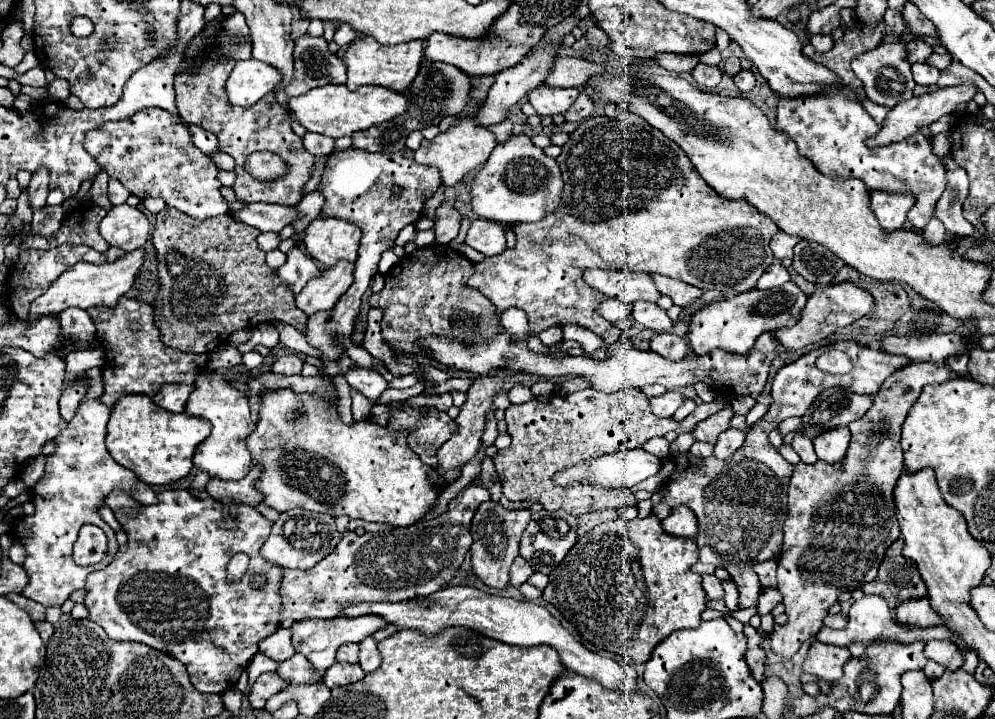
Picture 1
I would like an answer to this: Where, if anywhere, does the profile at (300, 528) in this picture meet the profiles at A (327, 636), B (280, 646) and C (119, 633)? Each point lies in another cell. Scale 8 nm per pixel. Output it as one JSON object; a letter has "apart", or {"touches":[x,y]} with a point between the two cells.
{"A":"apart","B":"apart","C":{"touches":[261,555]}}

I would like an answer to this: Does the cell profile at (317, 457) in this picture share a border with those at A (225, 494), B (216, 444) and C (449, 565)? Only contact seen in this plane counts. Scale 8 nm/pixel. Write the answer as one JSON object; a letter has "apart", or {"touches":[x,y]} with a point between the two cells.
{"A":{"touches":[254,481]},"B":{"touches":[247,446]},"C":{"touches":[407,525]}}

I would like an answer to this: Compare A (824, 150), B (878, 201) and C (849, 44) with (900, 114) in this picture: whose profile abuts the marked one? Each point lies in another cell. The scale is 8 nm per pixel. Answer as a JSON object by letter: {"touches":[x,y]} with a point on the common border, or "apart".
{"A":{"touches":[888,143]},"B":"apart","C":"apart"}

